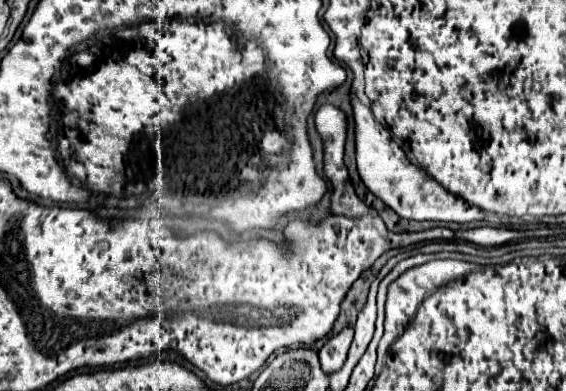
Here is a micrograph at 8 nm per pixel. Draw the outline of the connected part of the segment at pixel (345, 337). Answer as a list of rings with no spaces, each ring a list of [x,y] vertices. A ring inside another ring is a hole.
[[[345,328],[341,334],[333,336],[321,350],[319,350],[319,364],[325,374],[333,374],[343,368],[347,350],[353,340],[353,328]]]

